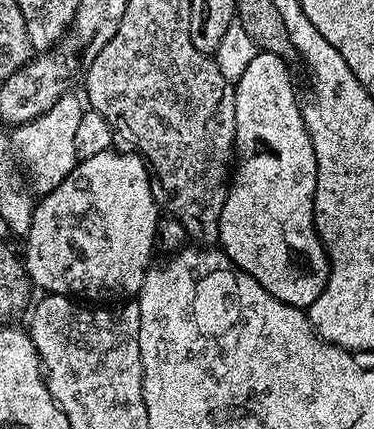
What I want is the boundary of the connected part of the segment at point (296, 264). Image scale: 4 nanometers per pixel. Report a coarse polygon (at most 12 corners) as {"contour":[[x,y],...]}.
{"contour":[[287,63],[234,82],[218,244],[306,310],[331,263]]}

